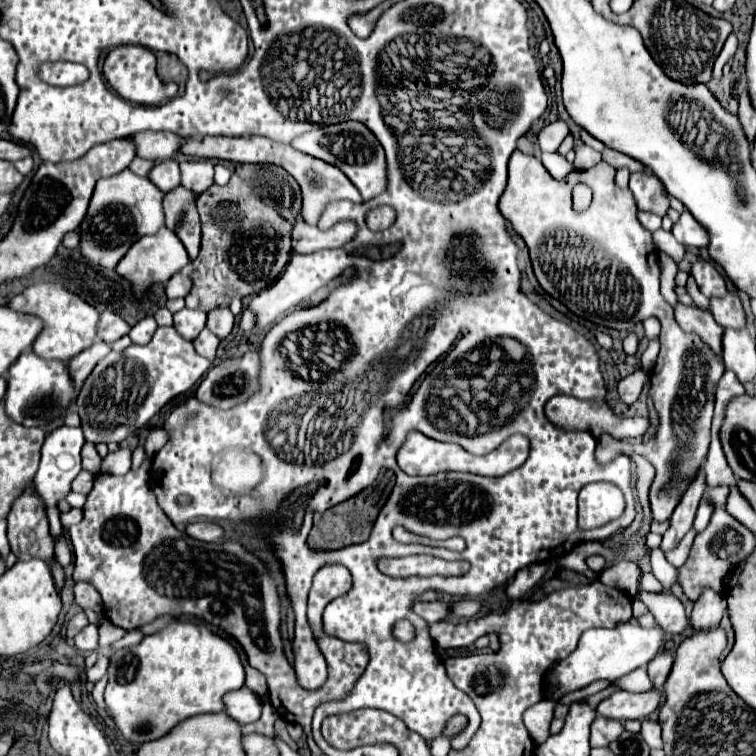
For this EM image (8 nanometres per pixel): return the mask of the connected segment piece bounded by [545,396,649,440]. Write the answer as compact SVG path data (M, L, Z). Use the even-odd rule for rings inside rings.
M553 396L545 404L545 414L547 414L547 418L553 420L553 424L559 424L561 428L567 428L567 430L587 430L593 436L601 436L603 432L607 432L607 434L611 434L617 440L643 436L645 430L649 428L649 420L647 418L639 418L639 416L623 418L623 416L617 416L607 402L579 400L579 398L573 398L573 396Z

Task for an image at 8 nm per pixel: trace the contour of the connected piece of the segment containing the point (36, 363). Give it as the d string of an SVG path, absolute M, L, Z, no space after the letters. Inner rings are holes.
M33 350L23 352L7 372L7 416L23 426L49 426L63 418L75 404L79 388L75 388L67 364L63 360L45 360Z

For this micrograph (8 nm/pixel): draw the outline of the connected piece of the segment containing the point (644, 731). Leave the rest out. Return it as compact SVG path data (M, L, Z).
M643 720L643 728L641 728L641 736L643 740L647 742L649 748L663 748L663 738L661 738L661 728L657 722L651 722L651 720Z

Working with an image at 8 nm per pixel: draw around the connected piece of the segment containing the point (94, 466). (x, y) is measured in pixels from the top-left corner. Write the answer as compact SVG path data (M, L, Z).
M87 442L87 444L83 446L81 456L83 456L83 468L85 468L85 470L89 470L91 474L99 472L99 468L101 468L101 456L97 454L93 442Z

